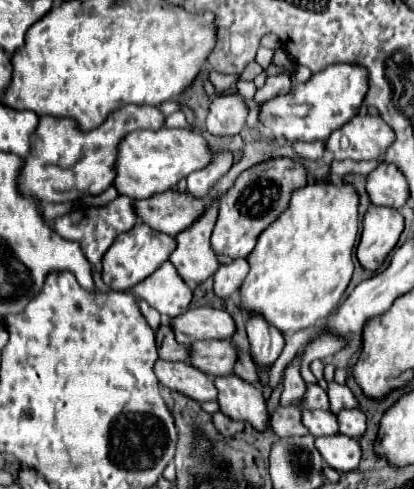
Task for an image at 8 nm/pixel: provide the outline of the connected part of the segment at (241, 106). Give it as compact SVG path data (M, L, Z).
M238 94L218 96L210 104L210 114L206 120L206 130L216 136L240 134L246 126L248 104Z

